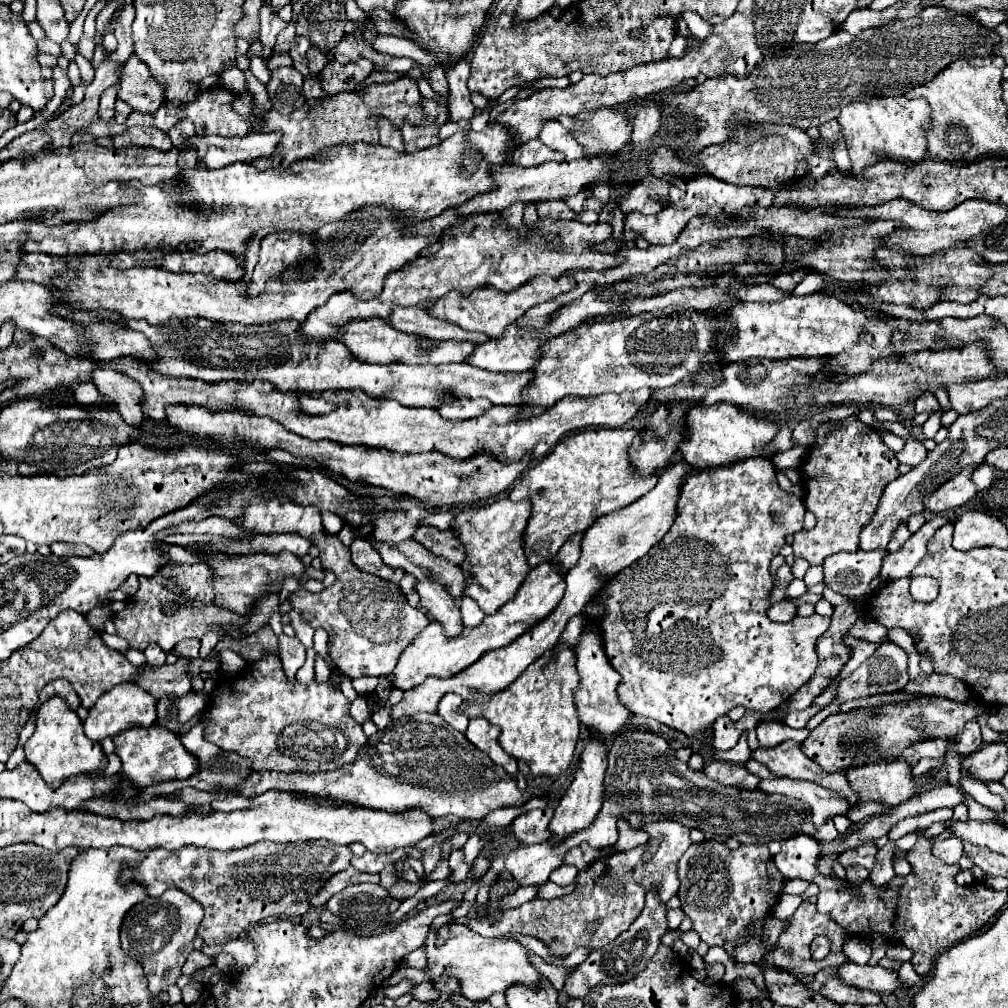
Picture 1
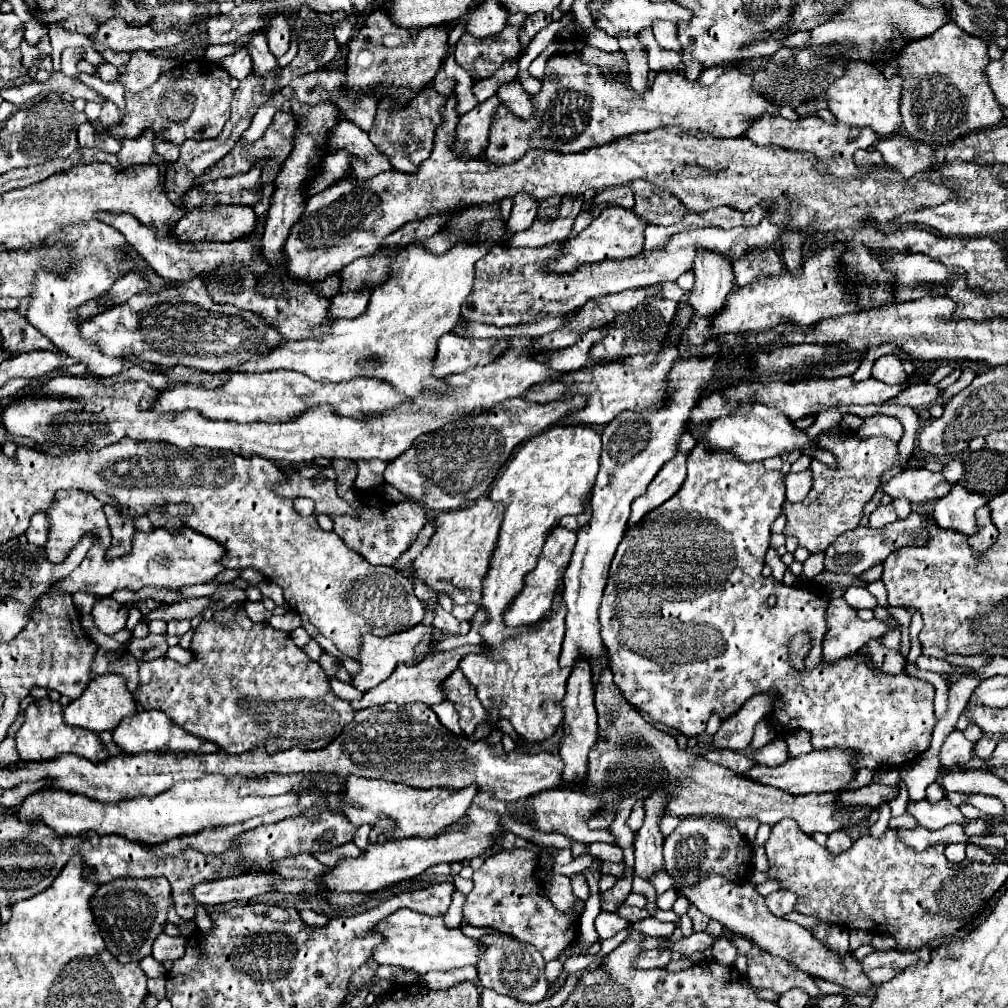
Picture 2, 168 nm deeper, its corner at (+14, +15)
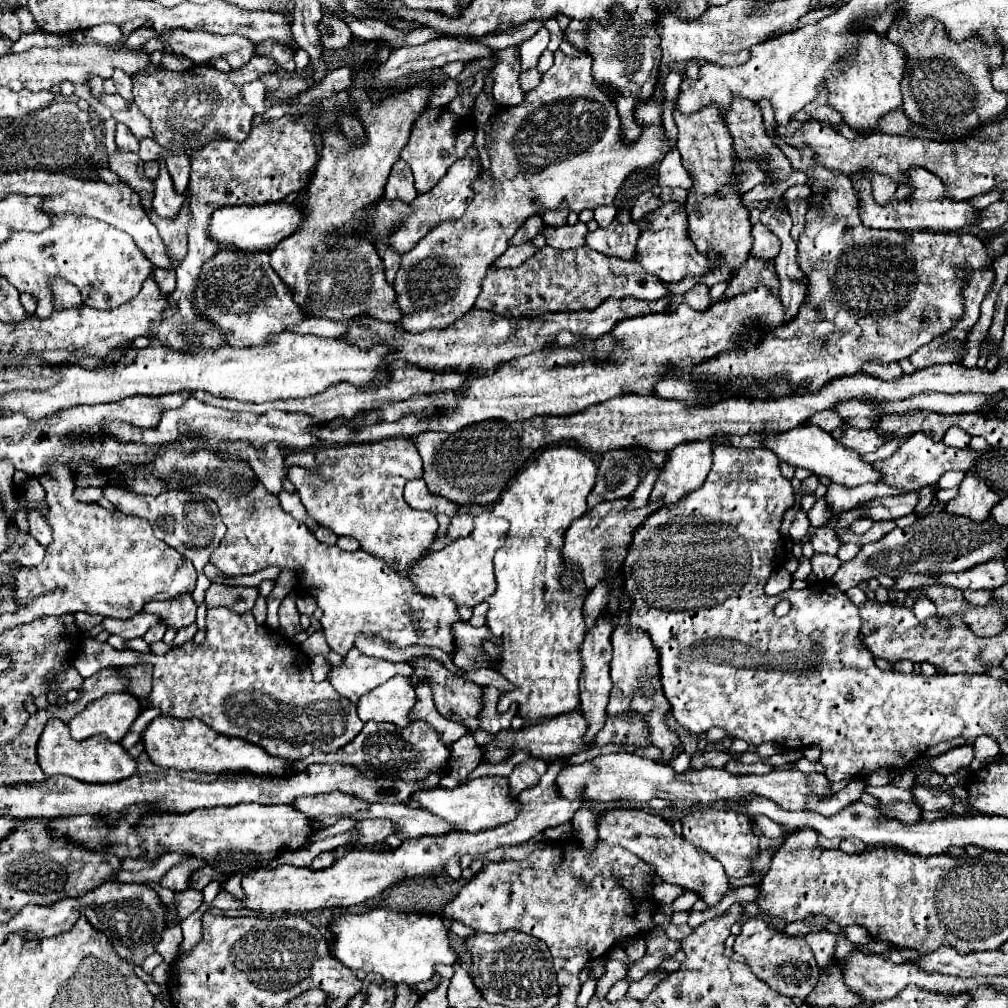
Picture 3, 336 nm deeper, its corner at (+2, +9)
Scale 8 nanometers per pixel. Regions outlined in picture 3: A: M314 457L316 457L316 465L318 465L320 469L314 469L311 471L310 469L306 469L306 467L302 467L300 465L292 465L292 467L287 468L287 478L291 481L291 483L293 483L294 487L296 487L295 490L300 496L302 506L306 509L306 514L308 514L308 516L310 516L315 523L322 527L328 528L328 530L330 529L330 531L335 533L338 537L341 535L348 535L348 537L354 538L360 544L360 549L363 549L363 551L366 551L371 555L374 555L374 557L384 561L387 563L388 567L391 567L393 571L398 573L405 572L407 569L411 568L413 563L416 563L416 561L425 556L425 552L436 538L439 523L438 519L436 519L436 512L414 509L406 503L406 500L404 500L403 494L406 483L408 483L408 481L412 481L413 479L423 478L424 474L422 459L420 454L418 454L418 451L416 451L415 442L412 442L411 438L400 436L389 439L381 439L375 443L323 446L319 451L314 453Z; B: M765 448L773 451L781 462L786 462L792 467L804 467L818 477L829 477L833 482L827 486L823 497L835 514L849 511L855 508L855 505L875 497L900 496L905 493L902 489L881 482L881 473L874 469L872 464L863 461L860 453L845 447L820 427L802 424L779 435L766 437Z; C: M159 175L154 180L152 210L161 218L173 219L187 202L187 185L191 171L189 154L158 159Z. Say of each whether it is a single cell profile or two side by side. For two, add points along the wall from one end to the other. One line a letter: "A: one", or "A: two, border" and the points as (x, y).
A: one
B: two, border (833, 482), (846, 487), (854, 487), (868, 482), (880, 482)
C: two, border (165, 159), (165, 167), (173, 188), (180, 194), (185, 194)

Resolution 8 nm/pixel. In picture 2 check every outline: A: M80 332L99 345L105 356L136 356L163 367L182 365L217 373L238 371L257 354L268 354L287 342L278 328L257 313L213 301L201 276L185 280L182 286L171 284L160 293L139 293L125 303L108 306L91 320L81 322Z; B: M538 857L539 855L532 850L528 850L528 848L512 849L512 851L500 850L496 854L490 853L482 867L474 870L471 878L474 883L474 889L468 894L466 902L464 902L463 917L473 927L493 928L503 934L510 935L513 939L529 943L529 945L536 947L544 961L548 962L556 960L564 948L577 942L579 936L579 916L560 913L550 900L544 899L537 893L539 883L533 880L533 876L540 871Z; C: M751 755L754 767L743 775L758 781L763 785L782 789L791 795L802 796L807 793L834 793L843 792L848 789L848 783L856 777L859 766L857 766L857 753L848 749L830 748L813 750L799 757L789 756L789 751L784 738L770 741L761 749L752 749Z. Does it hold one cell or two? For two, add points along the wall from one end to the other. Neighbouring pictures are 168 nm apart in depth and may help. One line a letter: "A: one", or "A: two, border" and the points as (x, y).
A: one
B: one
C: two, border (789, 757), (781, 764), (773, 767), (755, 764)

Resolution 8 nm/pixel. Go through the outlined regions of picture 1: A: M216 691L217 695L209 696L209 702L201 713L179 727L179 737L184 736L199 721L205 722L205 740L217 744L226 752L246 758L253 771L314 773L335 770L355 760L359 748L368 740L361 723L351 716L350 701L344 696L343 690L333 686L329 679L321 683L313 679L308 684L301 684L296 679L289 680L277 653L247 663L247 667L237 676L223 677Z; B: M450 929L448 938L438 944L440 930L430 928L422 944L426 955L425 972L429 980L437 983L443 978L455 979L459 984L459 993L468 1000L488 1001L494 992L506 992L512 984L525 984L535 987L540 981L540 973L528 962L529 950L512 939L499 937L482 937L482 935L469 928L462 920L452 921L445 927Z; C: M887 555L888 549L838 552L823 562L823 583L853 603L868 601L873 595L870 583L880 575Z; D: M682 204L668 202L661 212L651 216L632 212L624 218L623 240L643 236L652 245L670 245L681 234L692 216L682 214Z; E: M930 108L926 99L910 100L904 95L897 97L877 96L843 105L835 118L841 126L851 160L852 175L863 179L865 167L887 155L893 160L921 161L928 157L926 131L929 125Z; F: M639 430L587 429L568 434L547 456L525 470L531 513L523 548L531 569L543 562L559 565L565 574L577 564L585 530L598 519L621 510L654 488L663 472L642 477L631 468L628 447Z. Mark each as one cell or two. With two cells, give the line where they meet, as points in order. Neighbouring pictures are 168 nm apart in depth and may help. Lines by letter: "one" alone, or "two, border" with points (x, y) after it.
A: one
B: one
C: one
D: one
E: one
F: two, border (584, 533), (574, 533), (559, 548), (551, 562)

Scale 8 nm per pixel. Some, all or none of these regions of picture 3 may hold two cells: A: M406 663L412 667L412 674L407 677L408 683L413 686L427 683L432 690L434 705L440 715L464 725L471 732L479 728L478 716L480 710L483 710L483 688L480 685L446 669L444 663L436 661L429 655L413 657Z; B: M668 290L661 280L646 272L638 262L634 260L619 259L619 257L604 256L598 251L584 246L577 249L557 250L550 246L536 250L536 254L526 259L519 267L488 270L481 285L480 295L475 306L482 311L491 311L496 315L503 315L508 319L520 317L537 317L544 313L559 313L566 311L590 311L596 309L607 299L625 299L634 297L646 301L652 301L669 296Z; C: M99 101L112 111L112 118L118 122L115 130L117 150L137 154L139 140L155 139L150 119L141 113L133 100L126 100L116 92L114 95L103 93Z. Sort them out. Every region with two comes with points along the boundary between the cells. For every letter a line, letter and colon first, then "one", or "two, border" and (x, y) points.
A: one
B: one
C: two, border (118, 123), (121, 122), (139, 139)

